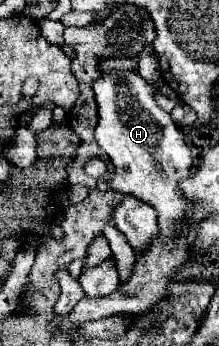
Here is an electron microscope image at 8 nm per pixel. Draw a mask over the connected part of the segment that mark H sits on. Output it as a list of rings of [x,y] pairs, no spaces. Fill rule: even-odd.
[[[112,71],[106,73],[94,85],[96,101],[98,101],[98,125],[96,125],[96,141],[106,151],[110,161],[116,167],[116,175],[112,179],[114,191],[124,195],[134,195],[144,203],[152,205],[158,213],[160,237],[150,245],[150,249],[136,261],[134,275],[128,283],[116,291],[114,297],[108,299],[90,299],[84,297],[72,309],[64,321],[80,323],[90,319],[102,319],[114,313],[130,313],[144,315],[162,299],[168,299],[168,287],[172,277],[192,259],[192,239],[190,235],[190,219],[192,201],[184,197],[180,191],[180,181],[192,175],[192,153],[186,145],[184,133],[172,121],[170,113],[162,111],[154,99],[150,85],[132,71]]]

